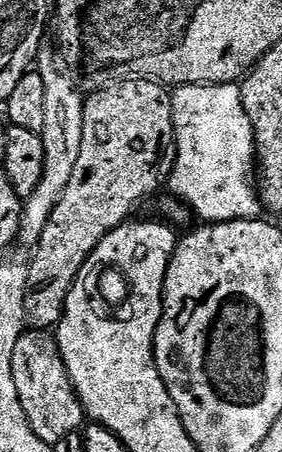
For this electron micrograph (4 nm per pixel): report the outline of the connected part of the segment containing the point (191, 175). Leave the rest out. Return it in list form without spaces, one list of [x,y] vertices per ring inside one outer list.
[[[190,83],[175,88],[172,96],[172,124],[176,134],[176,163],[166,180],[175,198],[188,206],[189,212],[205,224],[229,223],[235,219],[259,219],[262,204],[254,182],[256,142],[250,119],[242,105],[240,88],[235,83]]]

